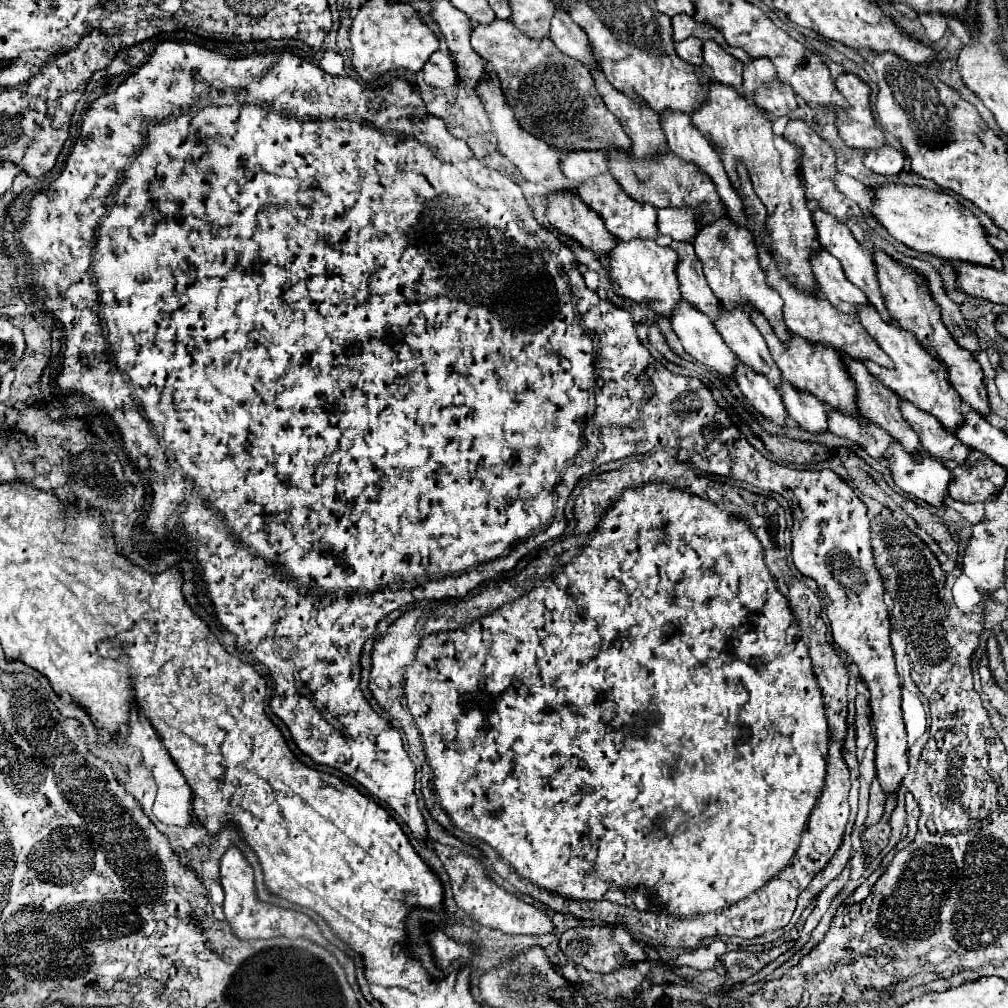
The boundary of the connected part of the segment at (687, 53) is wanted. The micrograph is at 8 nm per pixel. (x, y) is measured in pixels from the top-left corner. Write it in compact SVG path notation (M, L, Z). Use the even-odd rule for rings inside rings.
M691 36L683 42L677 42L675 52L679 52L679 58L687 60L689 64L695 64L695 66L703 64L703 40L699 40L695 36Z

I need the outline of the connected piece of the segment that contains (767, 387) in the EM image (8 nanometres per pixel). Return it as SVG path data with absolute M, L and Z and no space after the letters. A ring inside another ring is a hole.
M739 364L739 372L735 372L735 382L739 384L741 394L745 400L767 420L787 426L787 410L783 406L783 400L763 376L751 372L751 368L743 368Z

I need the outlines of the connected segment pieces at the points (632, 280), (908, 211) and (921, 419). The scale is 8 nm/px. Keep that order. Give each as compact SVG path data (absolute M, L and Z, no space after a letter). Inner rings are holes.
M631 240L627 244L617 242L617 248L611 250L607 258L607 270L613 280L613 288L639 302L647 304L657 316L671 318L673 310L681 302L679 282L677 282L677 254L671 248L661 248L651 240Z
M883 184L871 186L873 206L869 208L871 216L897 240L915 252L925 252L939 256L943 260L965 260L971 264L987 264L1001 268L1001 258L997 250L987 242L985 230L981 228L977 216L957 204L953 196L921 186L901 186L901 184Z
M901 400L901 412L911 428L919 434L921 450L925 454L937 460L955 460L957 464L967 460L969 448L957 436L951 436L951 432L943 432L943 428L939 428L939 420L935 420L931 414L917 410L905 400Z

